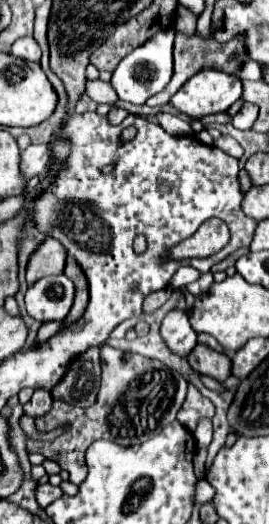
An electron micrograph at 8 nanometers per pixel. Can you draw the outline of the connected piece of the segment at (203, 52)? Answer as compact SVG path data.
M210 27L210 35L206 39L202 39L198 33L194 35L184 35L184 33L176 33L176 39L174 39L174 77L172 81L164 87L164 91L160 91L158 95L150 97L146 101L146 105L150 107L156 107L156 105L164 105L170 101L170 97L192 77L196 75L198 71L202 69L220 69L224 73L232 73L232 75L238 75L242 65L244 65L244 59L248 59L248 53L244 49L244 35L236 35L236 39L228 41L228 43L216 43L214 39L214 27Z

